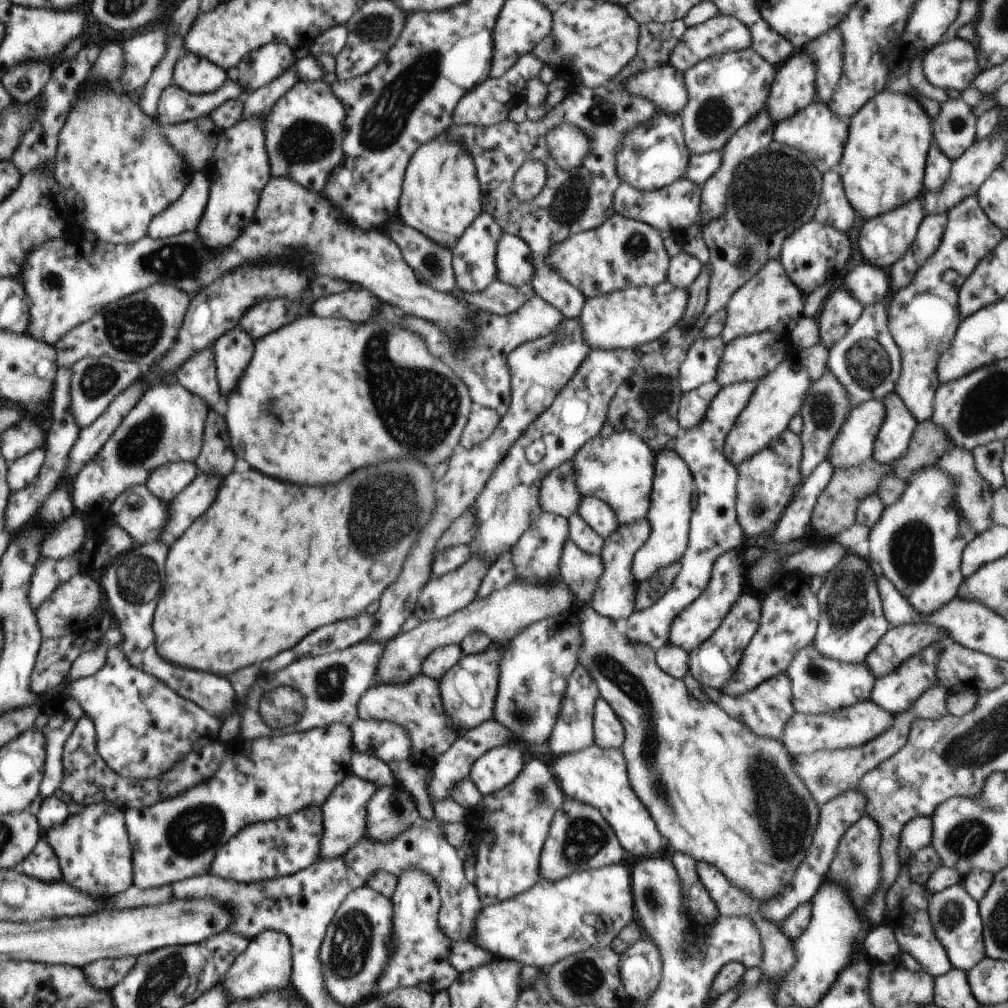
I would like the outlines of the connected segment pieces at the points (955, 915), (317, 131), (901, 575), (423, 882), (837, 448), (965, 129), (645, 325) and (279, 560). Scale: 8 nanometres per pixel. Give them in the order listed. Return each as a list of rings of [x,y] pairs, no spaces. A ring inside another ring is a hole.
[[[956,883],[931,896],[929,917],[934,934],[946,950],[954,969],[969,971],[986,957],[979,903],[969,895],[962,883]]]
[[[299,79],[264,116],[263,133],[274,178],[284,178],[284,174],[288,174],[306,188],[322,190],[328,172],[332,172],[334,166],[338,166],[338,162],[342,160],[340,144],[345,132],[342,124],[346,111],[330,88],[331,85],[323,80]]]
[[[936,466],[926,467],[906,480],[902,498],[887,506],[880,520],[868,536],[868,554],[883,575],[894,584],[898,592],[913,606],[914,613],[932,615],[957,596],[964,579],[961,558],[966,545],[977,535],[965,522],[954,500],[954,483]]]
[[[419,868],[406,869],[397,880],[397,887],[391,896],[393,902],[393,953],[387,962],[382,978],[378,980],[378,994],[386,994],[394,988],[422,987],[435,994],[447,990],[458,978],[460,972],[451,965],[449,956],[453,940],[448,938],[439,925],[441,898],[437,880]]]
[[[876,399],[852,408],[830,445],[829,464],[834,469],[845,469],[872,459],[874,441],[884,417],[885,402]]]
[[[950,98],[941,104],[940,114],[932,120],[933,140],[952,161],[962,156],[977,140],[975,128],[978,119],[971,108],[961,98]]]
[[[668,281],[655,287],[628,287],[621,291],[611,292],[597,297],[585,297],[580,316],[582,336],[591,350],[635,349],[640,345],[652,342],[669,331],[674,324],[683,318],[689,299],[686,289],[676,288]]]
[[[390,460],[382,462],[374,468],[364,468],[362,472],[354,472],[354,476],[348,476],[342,480],[342,484],[336,484],[334,488],[312,488],[312,486],[298,486],[298,484],[286,484],[276,478],[268,478],[256,470],[248,472],[231,472],[226,476],[216,502],[174,542],[174,552],[170,552],[170,564],[166,564],[166,596],[162,596],[162,604],[158,604],[158,616],[154,616],[154,634],[156,634],[156,648],[170,660],[170,664],[178,664],[182,668],[192,670],[204,670],[228,676],[246,664],[264,662],[282,650],[294,648],[304,636],[314,632],[316,628],[349,619],[364,611],[382,596],[386,586],[382,582],[374,582],[370,578],[370,570],[374,564],[382,562],[386,570],[390,572],[390,582],[394,582],[401,573],[404,561],[407,559],[413,542],[417,539],[419,531],[430,520],[435,502],[436,481],[432,479],[432,470],[426,468],[420,462],[412,460]]]

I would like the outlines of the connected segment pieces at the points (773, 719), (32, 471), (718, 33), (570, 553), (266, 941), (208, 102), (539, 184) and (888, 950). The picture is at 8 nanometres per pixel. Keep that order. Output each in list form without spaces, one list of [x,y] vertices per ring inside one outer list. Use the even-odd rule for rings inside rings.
[[[786,672],[771,676],[762,681],[754,690],[742,696],[733,697],[721,692],[719,707],[742,724],[745,724],[756,736],[765,739],[781,740],[784,727],[795,713],[792,700],[791,680]]]
[[[35,448],[32,452],[25,454],[9,466],[10,488],[15,491],[22,490],[24,486],[36,482],[40,477],[40,468],[47,460],[42,448]]]
[[[719,13],[702,24],[687,28],[682,40],[679,40],[679,43],[671,54],[669,64],[678,72],[685,73],[689,68],[692,68],[701,60],[706,60],[711,56],[723,55],[730,51],[739,51],[750,47],[750,29],[737,18]]]
[[[566,541],[560,559],[561,581],[575,597],[574,607],[590,607],[594,593],[603,575],[605,562],[600,555],[580,550],[572,541]]]
[[[268,929],[249,940],[246,950],[236,957],[220,984],[229,994],[230,1003],[248,1000],[262,993],[277,991],[290,986],[292,974],[292,954],[290,940],[284,933]]]
[[[232,79],[217,91],[205,95],[195,95],[172,85],[161,95],[156,118],[161,125],[180,124],[209,115],[218,105],[228,99],[238,99],[243,92],[241,84]]]
[[[530,159],[515,174],[513,193],[521,201],[536,197],[546,182],[546,163],[540,159]]]
[[[888,924],[870,929],[863,944],[865,952],[873,963],[899,960],[899,945],[893,929]]]

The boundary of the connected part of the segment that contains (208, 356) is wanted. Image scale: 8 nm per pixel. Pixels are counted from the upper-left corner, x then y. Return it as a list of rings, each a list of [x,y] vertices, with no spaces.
[[[203,348],[195,352],[175,372],[174,380],[190,392],[207,400],[210,410],[220,398],[219,384],[216,382],[216,364],[212,348]]]

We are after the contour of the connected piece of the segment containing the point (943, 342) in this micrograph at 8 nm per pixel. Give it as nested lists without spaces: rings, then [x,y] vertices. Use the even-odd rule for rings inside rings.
[[[975,195],[960,201],[947,215],[946,228],[938,252],[917,270],[908,286],[892,294],[888,326],[901,354],[901,373],[896,394],[917,423],[930,421],[935,389],[939,387],[938,359],[952,342],[960,324],[958,290],[974,272],[976,264],[988,256],[1005,236],[987,216]],[[948,276],[948,282],[946,278]]]

